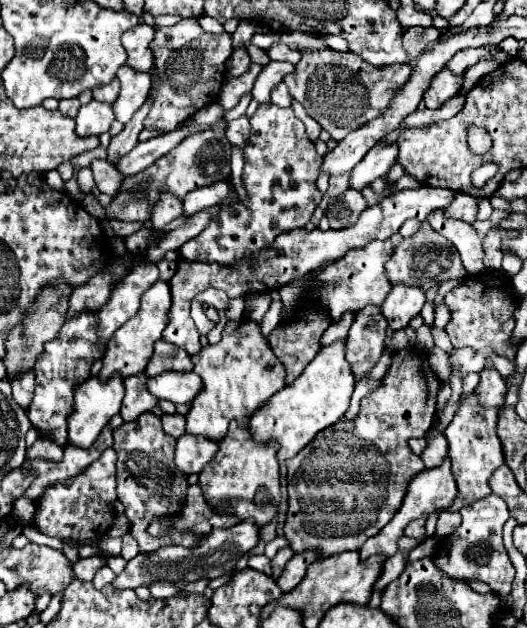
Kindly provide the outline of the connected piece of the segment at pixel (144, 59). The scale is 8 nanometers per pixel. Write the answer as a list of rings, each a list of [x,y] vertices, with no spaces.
[[[138,24],[136,28],[124,32],[122,36],[122,44],[128,52],[128,64],[138,70],[138,72],[150,72],[152,70],[152,48],[150,42],[154,40],[154,26],[148,24]]]

